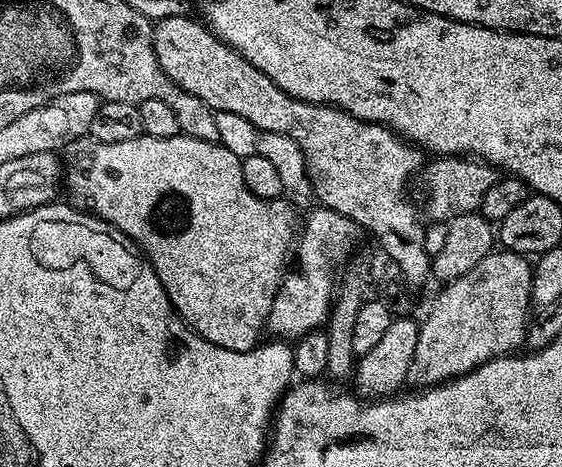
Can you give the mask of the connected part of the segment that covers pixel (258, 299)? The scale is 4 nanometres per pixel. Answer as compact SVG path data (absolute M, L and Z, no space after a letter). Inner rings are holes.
M142 134L127 142L111 142L110 144L98 144L92 138L82 138L71 141L63 150L63 192L69 195L68 203L79 212L88 212L101 220L106 220L108 224L115 226L118 232L129 237L130 241L139 249L140 255L144 256L155 270L171 306L180 314L182 320L194 332L207 338L207 342L215 342L215 346L223 346L223 350L235 350L236 352L246 352L256 348L262 339L261 328L263 332L277 287L280 286L283 273L287 268L285 255L288 254L289 248L291 252L295 244L295 237L299 232L299 216L297 220L297 212L292 208L294 205L285 198L268 200L251 194L251 190L247 190L247 182L243 182L241 162L239 157L231 154L231 150L227 150L222 144L199 142L199 138L191 138L184 134L175 138L151 138Z

